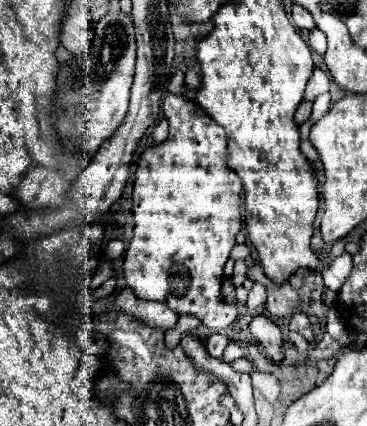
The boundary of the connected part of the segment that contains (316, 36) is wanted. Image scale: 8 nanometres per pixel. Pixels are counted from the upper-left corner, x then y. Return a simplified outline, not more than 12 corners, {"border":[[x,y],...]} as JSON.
{"border":[[318,28],[309,33],[308,45],[316,54],[326,52],[326,36]]}

